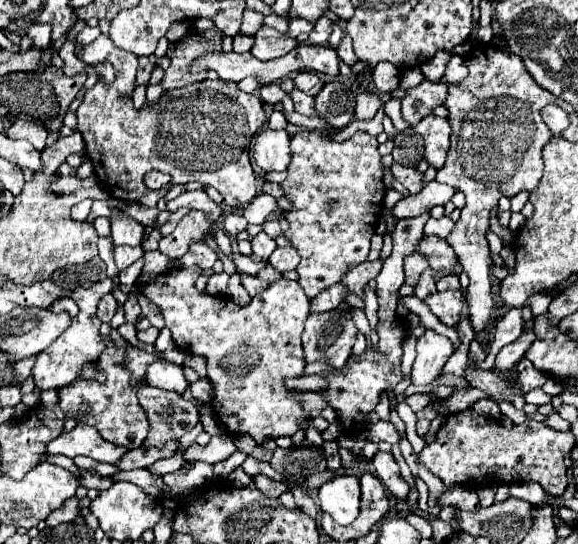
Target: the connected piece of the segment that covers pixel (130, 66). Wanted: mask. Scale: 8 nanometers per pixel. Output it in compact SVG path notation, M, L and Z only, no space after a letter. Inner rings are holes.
M101 19L99 21L101 35L85 45L85 49L79 53L79 59L87 63L99 63L99 61L111 61L115 69L119 69L119 77L111 85L103 85L101 81L95 83L93 89L89 89L83 97L83 103L77 109L77 131L85 139L85 149L91 157L95 175L101 179L101 187L107 189L111 195L117 199L125 201L139 201L147 207L155 207L159 197L163 197L161 191L153 191L143 183L143 175L151 169L169 173L171 185L175 183L189 183L189 181L201 181L203 171L215 171L215 187L223 199L225 205L233 209L245 209L257 195L257 179L249 163L249 143L251 137L259 127L265 123L265 111L263 103L259 97L243 93L237 83L233 81L211 81L205 79L201 83L193 83L191 87L181 87L181 89L171 89L171 93L165 93L155 105L145 105L141 109L133 109L132 93L136 87L137 57L133 53L127 53L123 49L115 49L111 45L111 39L107 37L109 21Z

